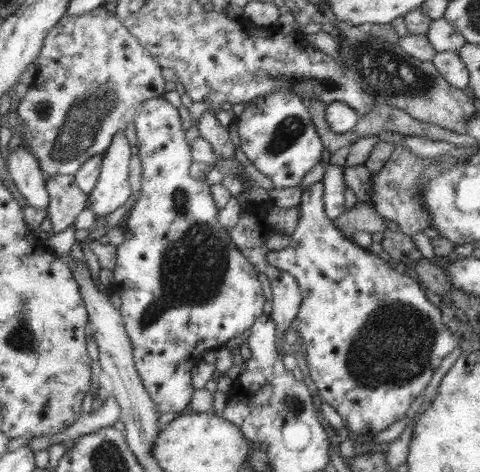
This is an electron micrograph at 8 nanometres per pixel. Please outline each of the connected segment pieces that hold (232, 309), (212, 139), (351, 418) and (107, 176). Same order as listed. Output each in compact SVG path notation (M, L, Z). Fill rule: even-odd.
M162 97L152 98L142 102L136 118L134 118L134 126L138 142L137 156L140 158L142 166L142 180L140 198L136 200L136 204L131 208L131 212L124 224L124 242L117 246L116 250L116 268L114 268L113 290L120 294L122 304L120 304L120 314L124 321L125 330L128 333L128 338L132 343L132 355L134 355L134 365L136 370L142 377L142 383L146 387L146 392L150 393L154 406L161 413L164 412L182 412L191 402L194 386L192 385L192 368L203 361L203 356L206 351L220 346L224 346L228 340L238 338L245 330L251 328L256 322L256 319L263 313L262 307L265 302L263 289L259 281L259 273L254 270L254 267L248 262L248 259L234 246L229 232L222 227L218 222L218 207L211 195L210 185L190 176L189 171L194 163L191 158L191 146L186 143L186 132L182 129L182 122L178 113L178 109L168 103ZM174 334L174 337L180 341L178 346L168 342L168 336Z
M204 112L200 118L198 129L200 137L208 140L216 155L224 159L232 159L235 157L235 146L232 144L228 134L228 128L222 126L220 119L215 113Z
M318 180L318 182L303 189L299 205L301 206L301 217L294 230L294 234L292 234L290 246L282 250L267 252L266 260L268 260L270 266L286 271L298 281L302 302L296 316L300 323L294 324L294 326L298 328L298 334L301 338L300 342L304 348L304 354L306 354L308 362L307 371L310 372L310 378L316 384L316 388L318 388L318 394L322 397L321 400L334 408L343 420L346 421L347 430L352 438L362 434L374 436L374 434L388 428L393 422L404 419L410 404L412 405L412 402L425 392L436 368L440 366L440 362L446 358L446 355L450 354L458 346L458 340L448 330L448 326L442 323L439 307L432 305L428 301L424 290L422 290L420 283L418 283L412 272L405 272L403 274L398 272L396 268L392 268L388 264L388 259L384 255L374 255L369 250L358 246L356 242L344 236L342 231L334 225L332 219L328 218L324 210L324 183L322 183L322 180Z
M117 132L112 139L109 150L103 155L98 182L86 200L86 208L98 217L114 212L132 196L128 181L132 148L123 132Z

